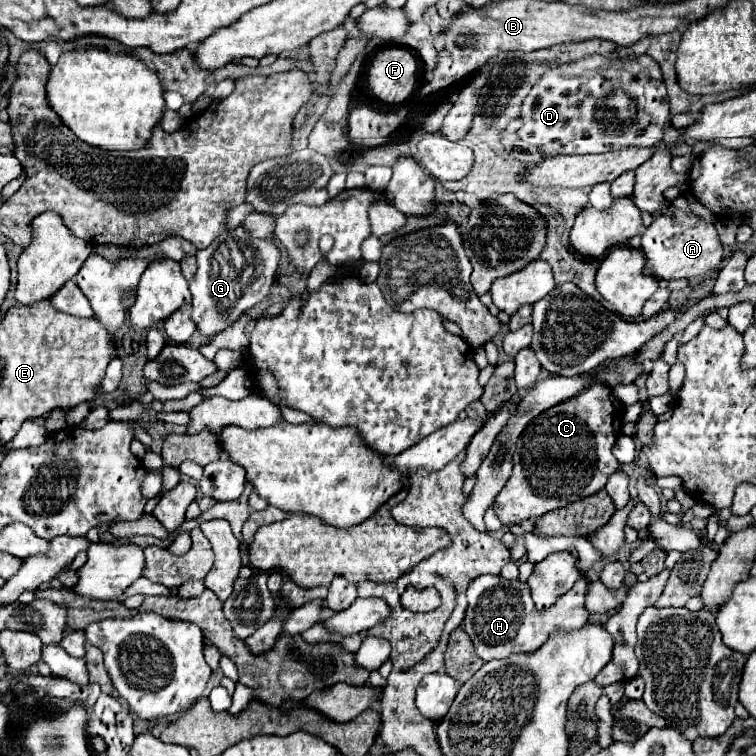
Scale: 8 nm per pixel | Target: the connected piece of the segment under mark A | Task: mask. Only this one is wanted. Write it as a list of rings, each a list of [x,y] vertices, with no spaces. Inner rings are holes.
[[[666,207],[666,213],[654,217],[652,225],[644,229],[640,249],[646,257],[644,271],[658,279],[692,279],[702,277],[722,261],[722,243],[714,223],[704,221],[692,211]]]

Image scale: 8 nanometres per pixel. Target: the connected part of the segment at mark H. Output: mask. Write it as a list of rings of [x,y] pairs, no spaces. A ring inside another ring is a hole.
[[[480,575],[468,585],[468,609],[462,627],[470,635],[482,661],[504,659],[512,653],[532,653],[546,643],[550,631],[580,629],[584,623],[588,623],[590,613],[584,609],[584,601],[590,583],[590,579],[580,577],[574,587],[560,595],[550,609],[538,611],[530,597],[530,587],[526,581],[510,581],[502,575]]]

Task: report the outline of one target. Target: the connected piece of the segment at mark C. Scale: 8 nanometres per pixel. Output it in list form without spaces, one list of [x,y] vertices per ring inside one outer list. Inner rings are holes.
[[[594,383],[572,399],[566,399],[532,419],[524,433],[518,437],[512,475],[494,501],[494,511],[500,521],[504,525],[512,525],[530,517],[536,519],[542,517],[546,511],[566,507],[578,499],[600,491],[606,485],[606,479],[620,467],[620,463],[612,455],[612,447],[622,429],[622,411],[624,405],[612,395],[612,389],[604,387],[602,383]]]

